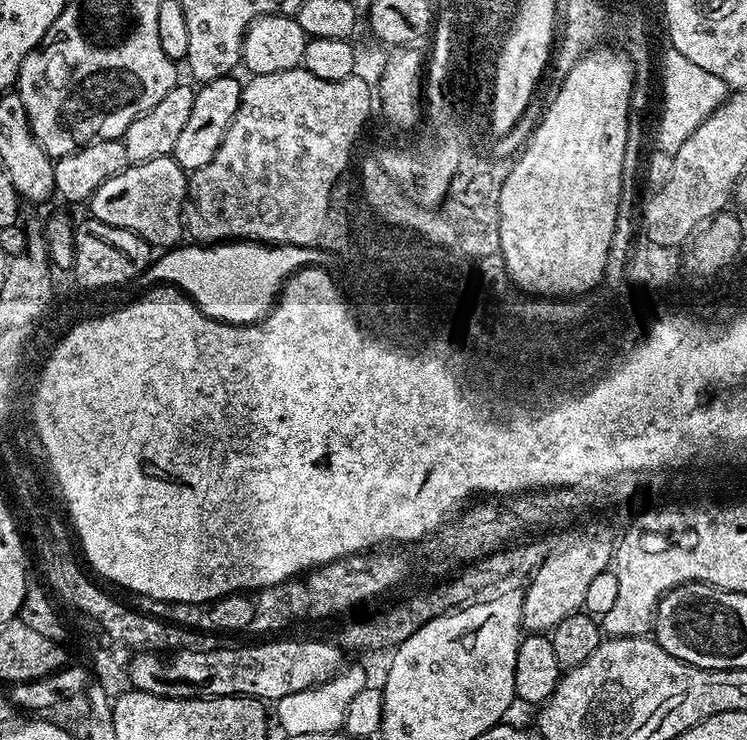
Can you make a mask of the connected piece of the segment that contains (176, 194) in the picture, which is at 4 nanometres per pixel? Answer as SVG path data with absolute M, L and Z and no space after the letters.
M163 156L162 158L150 158L150 162L141 164L129 164L114 178L106 178L98 190L94 190L90 201L91 219L98 222L106 222L106 226L118 226L122 230L130 230L138 234L146 243L152 245L156 250L168 250L181 243L180 235L185 235L184 227L184 205L188 198L188 177L182 166L173 156Z

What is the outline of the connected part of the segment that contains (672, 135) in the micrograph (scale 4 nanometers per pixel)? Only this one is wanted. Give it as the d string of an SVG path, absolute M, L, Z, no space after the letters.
M669 47L658 62L662 74L662 116L658 126L657 147L675 154L690 134L702 124L710 113L727 99L730 89L716 74L703 70L676 48Z

